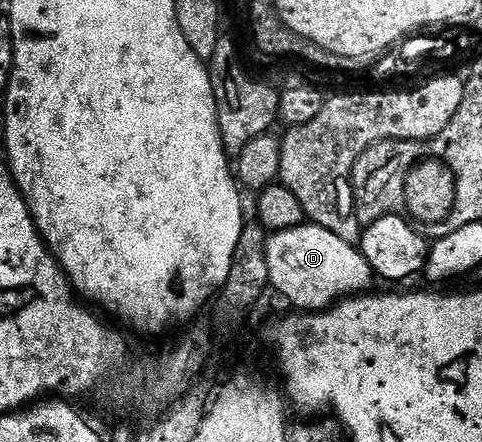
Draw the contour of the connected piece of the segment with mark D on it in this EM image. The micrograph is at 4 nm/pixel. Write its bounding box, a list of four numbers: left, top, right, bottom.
[266,223,376,311]

